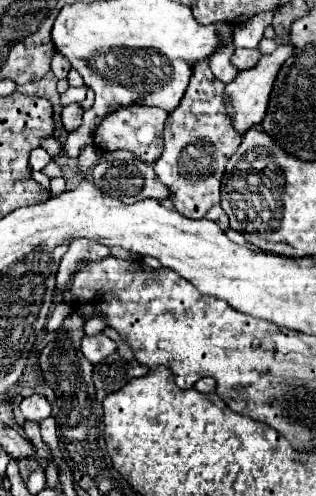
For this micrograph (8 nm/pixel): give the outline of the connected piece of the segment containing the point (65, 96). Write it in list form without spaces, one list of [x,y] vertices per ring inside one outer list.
[[[70,87],[66,93],[62,93],[62,105],[80,103],[84,97],[86,97],[86,89],[84,87]]]

